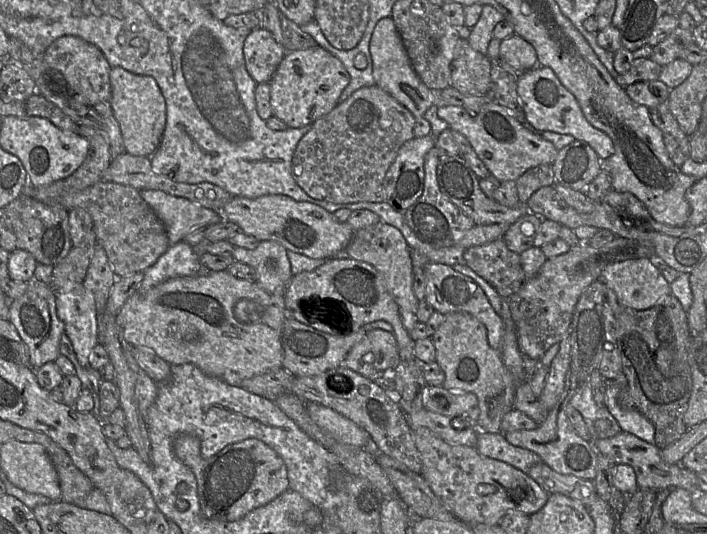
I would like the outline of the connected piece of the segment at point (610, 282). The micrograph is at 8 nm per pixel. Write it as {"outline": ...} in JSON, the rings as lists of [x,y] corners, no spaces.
{"outline":[[[639,258],[609,264],[603,269],[599,280],[616,293],[621,305],[635,310],[649,309],[661,298],[671,294],[670,284],[654,259]]]}

